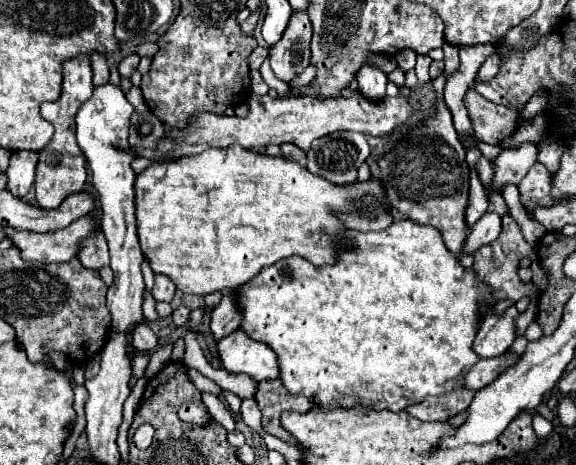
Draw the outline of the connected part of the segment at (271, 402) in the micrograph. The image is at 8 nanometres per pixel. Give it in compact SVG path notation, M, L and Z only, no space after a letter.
M280 378L260 382L254 398L256 398L256 402L258 402L260 410L262 410L262 428L268 434L272 434L272 436L284 440L286 444L298 448L300 442L296 442L284 430L284 426L280 424L280 416L282 416L282 412L308 412L310 408L314 408L314 402L304 398L304 396L290 394L284 388L284 384L280 382Z

